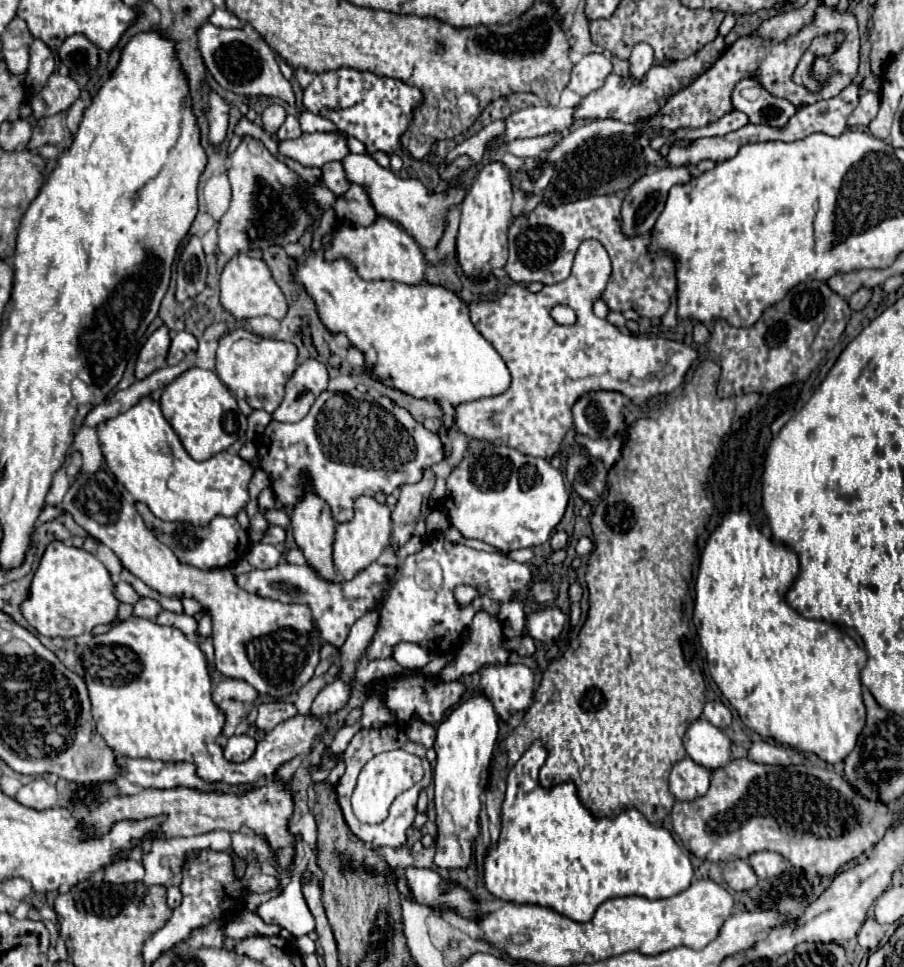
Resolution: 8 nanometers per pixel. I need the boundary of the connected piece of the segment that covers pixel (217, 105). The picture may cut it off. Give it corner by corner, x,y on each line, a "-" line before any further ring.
212,91
208,95
208,119
210,119
210,141
214,145
220,145
226,137
228,111
230,111
230,105
216,91

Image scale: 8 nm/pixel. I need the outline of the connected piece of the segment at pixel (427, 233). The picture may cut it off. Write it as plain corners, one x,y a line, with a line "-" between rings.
350,153
348,157
342,159
346,175
352,183
358,183
366,189
366,193
370,195
370,201
374,205
374,209
398,223
422,249
436,249
446,227
448,227
448,215
450,209
458,203
462,203
462,199
466,197
466,189
462,185
450,187
442,193
430,193
418,179
400,179
396,177
392,171
380,167
372,157
368,155
354,155

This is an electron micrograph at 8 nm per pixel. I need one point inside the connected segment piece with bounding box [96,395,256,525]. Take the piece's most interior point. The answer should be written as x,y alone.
177,488

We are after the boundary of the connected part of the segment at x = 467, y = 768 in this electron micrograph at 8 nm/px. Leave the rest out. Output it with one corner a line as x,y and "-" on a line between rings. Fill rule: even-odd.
474,695
464,699
448,717
436,727
434,749
438,753
434,767
436,787
436,857
434,863
446,869
466,869
472,859
472,845
480,833
480,809
482,793
488,783
488,769
498,739
498,717
492,703

